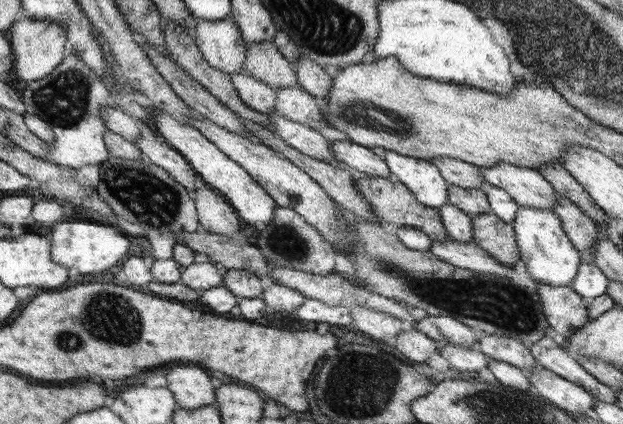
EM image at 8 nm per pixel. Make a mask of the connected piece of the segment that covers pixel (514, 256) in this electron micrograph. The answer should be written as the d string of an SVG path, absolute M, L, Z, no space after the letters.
M489 212L472 217L473 240L479 248L486 250L504 265L511 267L520 259L516 234L512 223L503 222Z

